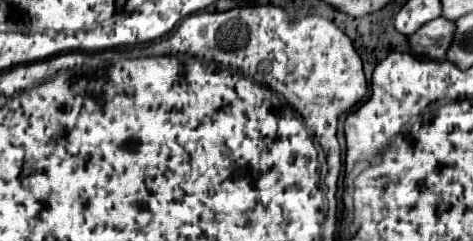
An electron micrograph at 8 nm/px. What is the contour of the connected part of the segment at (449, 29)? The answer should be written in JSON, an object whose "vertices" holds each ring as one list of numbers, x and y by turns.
{"vertices":[[437,17,429,21,425,27,419,27,413,35,407,37,409,47,415,55,429,57,429,59,441,59,447,53,447,47,453,39,453,21,447,21,443,17]]}

